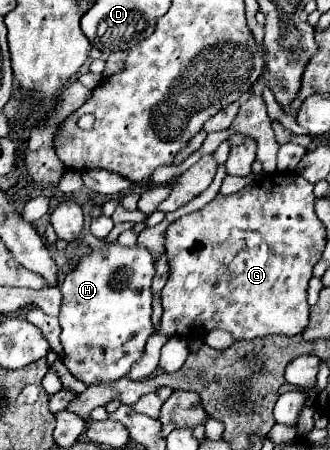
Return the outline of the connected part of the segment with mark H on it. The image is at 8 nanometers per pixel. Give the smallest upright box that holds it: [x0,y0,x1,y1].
[60,242,154,384]

